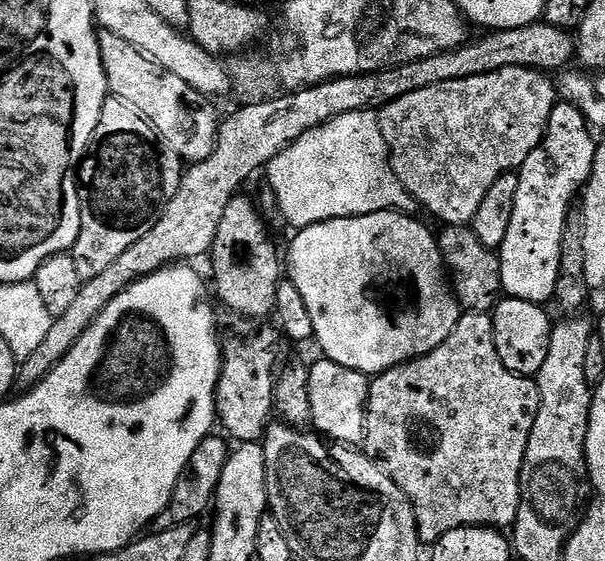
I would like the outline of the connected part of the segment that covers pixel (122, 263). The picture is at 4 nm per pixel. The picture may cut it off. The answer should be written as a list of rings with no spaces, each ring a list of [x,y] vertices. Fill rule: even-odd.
[[[544,20],[532,22],[523,28],[494,30],[482,33],[482,35],[482,38],[474,37],[454,50],[444,50],[438,54],[427,56],[423,60],[411,60],[411,64],[388,66],[385,70],[376,70],[370,74],[346,74],[343,78],[333,78],[330,82],[321,82],[317,86],[306,86],[303,90],[282,92],[275,98],[266,98],[264,102],[238,105],[236,107],[238,110],[234,114],[229,114],[226,118],[224,115],[217,128],[217,143],[211,152],[211,156],[207,156],[207,160],[202,162],[192,163],[182,173],[179,188],[175,188],[175,196],[171,196],[167,208],[163,208],[161,213],[157,215],[155,228],[151,228],[151,232],[147,232],[147,236],[143,236],[143,240],[135,240],[135,244],[131,244],[131,248],[127,248],[127,252],[123,252],[123,256],[119,256],[119,260],[115,260],[115,264],[110,264],[106,270],[99,272],[99,276],[95,276],[95,280],[82,282],[79,288],[79,296],[75,296],[74,302],[67,308],[67,312],[63,312],[63,316],[54,318],[51,324],[51,332],[47,332],[45,339],[39,343],[39,349],[36,352],[31,352],[31,356],[27,356],[20,363],[16,385],[22,386],[20,389],[25,392],[28,392],[32,386],[39,385],[51,372],[51,368],[55,368],[59,364],[59,360],[63,360],[67,356],[67,352],[71,352],[71,348],[77,343],[79,336],[83,336],[83,332],[87,332],[87,328],[91,328],[91,324],[99,316],[99,312],[103,312],[103,308],[107,304],[111,304],[111,300],[115,300],[115,296],[119,296],[119,292],[123,292],[132,282],[137,282],[141,278],[146,278],[149,274],[159,272],[165,266],[193,260],[189,258],[201,258],[204,254],[206,257],[212,251],[215,232],[219,232],[219,220],[223,220],[223,211],[227,209],[227,204],[231,204],[233,198],[238,197],[240,190],[237,189],[256,170],[264,171],[268,167],[269,161],[279,152],[286,150],[295,140],[299,140],[299,136],[303,136],[303,132],[307,132],[311,128],[319,128],[323,124],[335,120],[335,116],[347,116],[347,112],[380,111],[381,107],[399,100],[399,96],[408,96],[410,92],[419,92],[422,88],[431,88],[434,84],[447,84],[447,80],[463,80],[467,76],[483,76],[487,72],[495,72],[503,68],[515,68],[516,66],[542,72],[554,72],[553,70],[561,72],[570,65],[568,62],[574,61],[575,58],[574,35],[570,31],[555,28]]]

